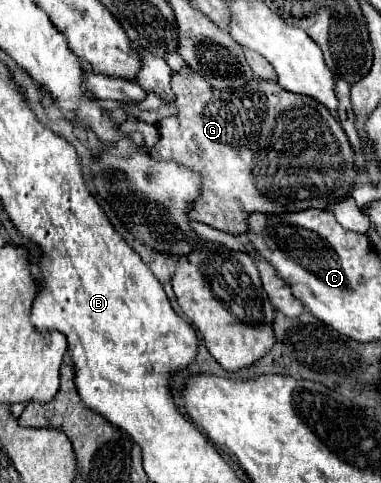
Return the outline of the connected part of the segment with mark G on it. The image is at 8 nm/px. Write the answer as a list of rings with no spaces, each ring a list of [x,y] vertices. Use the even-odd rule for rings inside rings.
[[[183,72],[183,74],[173,74],[171,78],[171,88],[175,90],[175,106],[179,108],[179,116],[175,118],[165,118],[161,122],[157,122],[157,130],[159,130],[159,144],[151,150],[153,158],[163,158],[163,160],[175,160],[175,162],[183,162],[189,168],[195,168],[201,178],[203,178],[203,198],[199,198],[199,202],[195,204],[195,212],[191,212],[191,218],[203,224],[209,224],[221,232],[227,234],[245,234],[249,230],[249,216],[255,212],[263,212],[263,214],[285,214],[285,212],[301,212],[301,210],[309,210],[309,208],[319,208],[319,210],[331,210],[333,204],[341,202],[343,198],[347,198],[353,192],[355,186],[355,152],[351,148],[349,138],[345,136],[341,124],[337,118],[333,118],[333,114],[325,108],[319,106],[319,102],[315,102],[311,96],[303,96],[303,94],[293,94],[283,90],[277,82],[267,82],[261,78],[255,78],[255,82],[247,82],[247,86],[235,88],[235,90],[217,90],[213,86],[209,86],[205,82],[203,76],[191,72]]]

